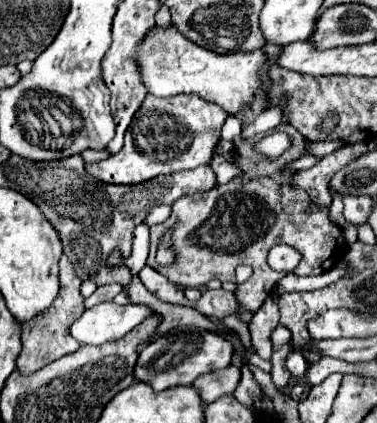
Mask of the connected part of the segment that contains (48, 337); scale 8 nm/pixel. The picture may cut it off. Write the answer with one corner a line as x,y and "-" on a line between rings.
62,255
60,257
60,291
58,291
54,303
46,311
42,311
40,315
36,315
34,319
30,319
22,325
22,345
24,347
22,347
22,353
16,361
16,367
22,375
30,375
30,373
42,369
44,365
48,365
48,363
52,363
52,361
56,361
68,353
74,353
80,347
72,337
68,337
68,327
86,309
84,297
80,295
80,285
82,285
82,281
76,277
66,255

